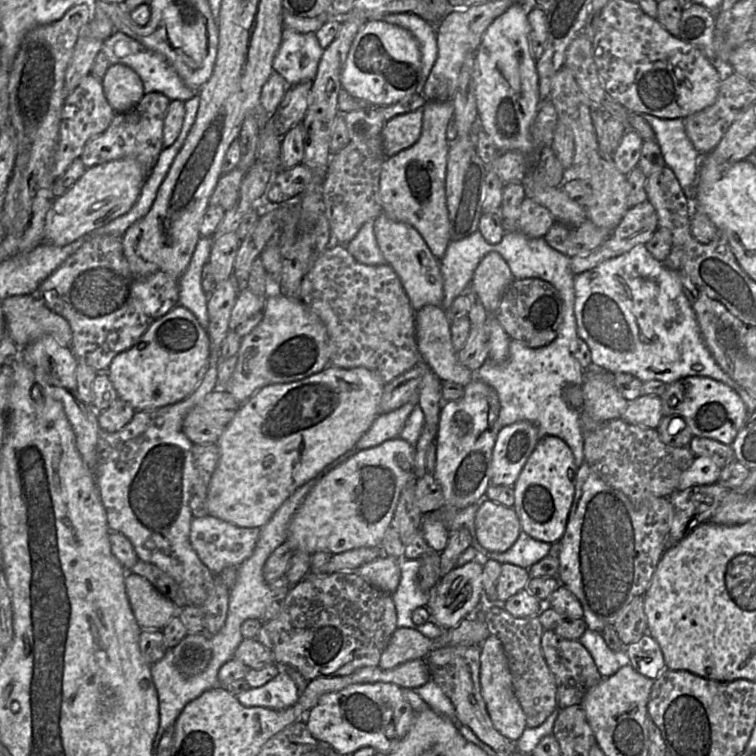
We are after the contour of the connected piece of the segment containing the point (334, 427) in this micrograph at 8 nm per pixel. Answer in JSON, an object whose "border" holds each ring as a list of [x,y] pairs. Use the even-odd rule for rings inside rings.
{"border":[[[328,365],[304,379],[268,385],[257,391],[241,405],[217,441],[220,458],[208,488],[209,516],[243,528],[264,526],[297,488],[355,447],[380,415],[379,406],[385,384],[367,368],[345,369]]]}

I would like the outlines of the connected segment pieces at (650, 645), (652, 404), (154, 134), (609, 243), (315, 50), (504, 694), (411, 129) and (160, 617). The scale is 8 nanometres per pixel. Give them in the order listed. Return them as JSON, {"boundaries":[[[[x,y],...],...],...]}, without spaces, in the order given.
{"boundaries":[[[[649,633],[626,647],[625,663],[653,681],[666,667],[661,648]]],[[[641,395],[628,401],[621,419],[644,428],[656,429],[663,418],[662,401],[657,395]]],[[[160,92],[145,93],[132,110],[115,113],[107,129],[90,139],[84,146],[80,158],[86,168],[124,157],[132,157],[141,164],[149,175],[164,148],[164,117],[170,101]]],[[[647,200],[630,208],[610,237],[598,248],[571,258],[571,270],[580,274],[602,261],[630,251],[636,245],[646,244],[659,228],[656,211]]],[[[283,29],[282,41],[273,60],[273,71],[278,72],[288,86],[312,81],[323,52],[315,33]]],[[[490,635],[482,643],[480,656],[480,686],[487,711],[496,730],[516,742],[526,729],[526,716],[515,695],[508,658],[501,641]]],[[[423,109],[399,114],[386,121],[382,132],[382,144],[387,157],[412,146],[420,137]]],[[[128,572],[125,588],[133,614],[143,630],[162,630],[179,612],[176,604],[143,576]]]]}

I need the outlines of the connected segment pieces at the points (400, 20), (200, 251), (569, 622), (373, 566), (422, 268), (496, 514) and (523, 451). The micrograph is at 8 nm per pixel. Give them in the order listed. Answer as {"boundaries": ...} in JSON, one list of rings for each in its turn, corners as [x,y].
{"boundaries":[[[[410,11],[385,15],[383,21],[406,29],[416,39],[421,54],[421,74],[416,93],[422,94],[424,83],[437,59],[436,28]]],[[[200,237],[188,267],[179,279],[179,305],[190,310],[204,329],[209,324],[208,296],[202,288],[201,275],[213,242],[212,237]]],[[[546,604],[543,605],[538,617],[544,630],[553,631],[558,636],[569,640],[579,640],[587,629],[583,618],[558,613]]],[[[384,555],[363,564],[355,573],[372,586],[392,594],[400,580],[401,558]]],[[[384,212],[373,220],[377,244],[388,265],[398,275],[415,311],[425,305],[441,305],[443,276],[440,260],[429,249],[422,235],[410,224],[389,218]]],[[[487,498],[479,502],[474,525],[475,536],[480,545],[490,552],[498,553],[508,550],[522,530],[513,507]]],[[[518,421],[501,428],[492,453],[490,483],[493,485],[514,486],[529,456],[543,436],[546,435],[540,435],[537,426],[529,421]]]]}

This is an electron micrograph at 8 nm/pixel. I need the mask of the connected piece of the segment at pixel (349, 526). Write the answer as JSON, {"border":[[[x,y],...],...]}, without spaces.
{"border":[[[400,437],[358,451],[322,477],[309,491],[289,524],[287,541],[293,543],[296,551],[310,555],[317,551],[339,554],[360,547],[381,546],[385,532],[393,521],[401,492],[415,476],[414,458],[415,447]]]}

